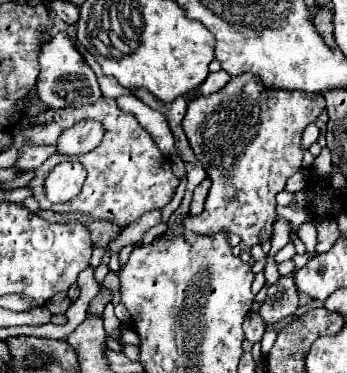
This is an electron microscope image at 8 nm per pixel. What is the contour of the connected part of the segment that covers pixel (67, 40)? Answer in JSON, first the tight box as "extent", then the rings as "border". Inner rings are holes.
{"extent":[34,32,102,108],"border":[[[58,32],[50,42],[42,46],[38,62],[40,62],[40,76],[34,88],[34,98],[44,102],[48,108],[88,106],[102,96],[94,70],[86,64],[84,56],[78,52],[74,40],[66,32]]]}

